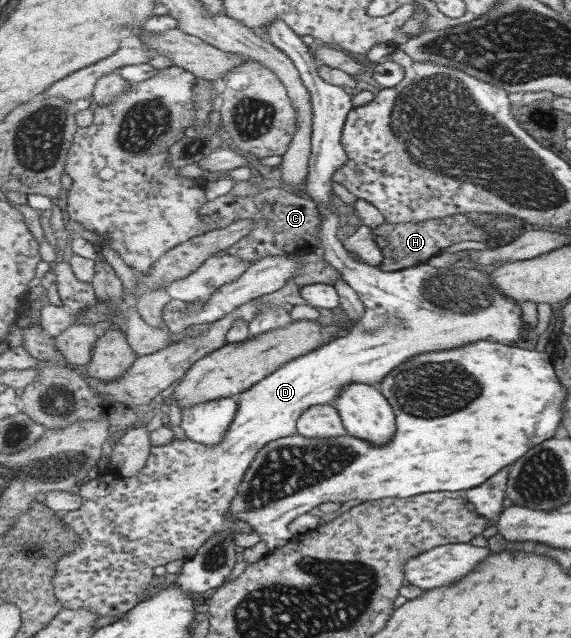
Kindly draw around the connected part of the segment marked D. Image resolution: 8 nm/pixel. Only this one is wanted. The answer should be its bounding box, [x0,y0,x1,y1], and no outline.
[54,20,530,616]

